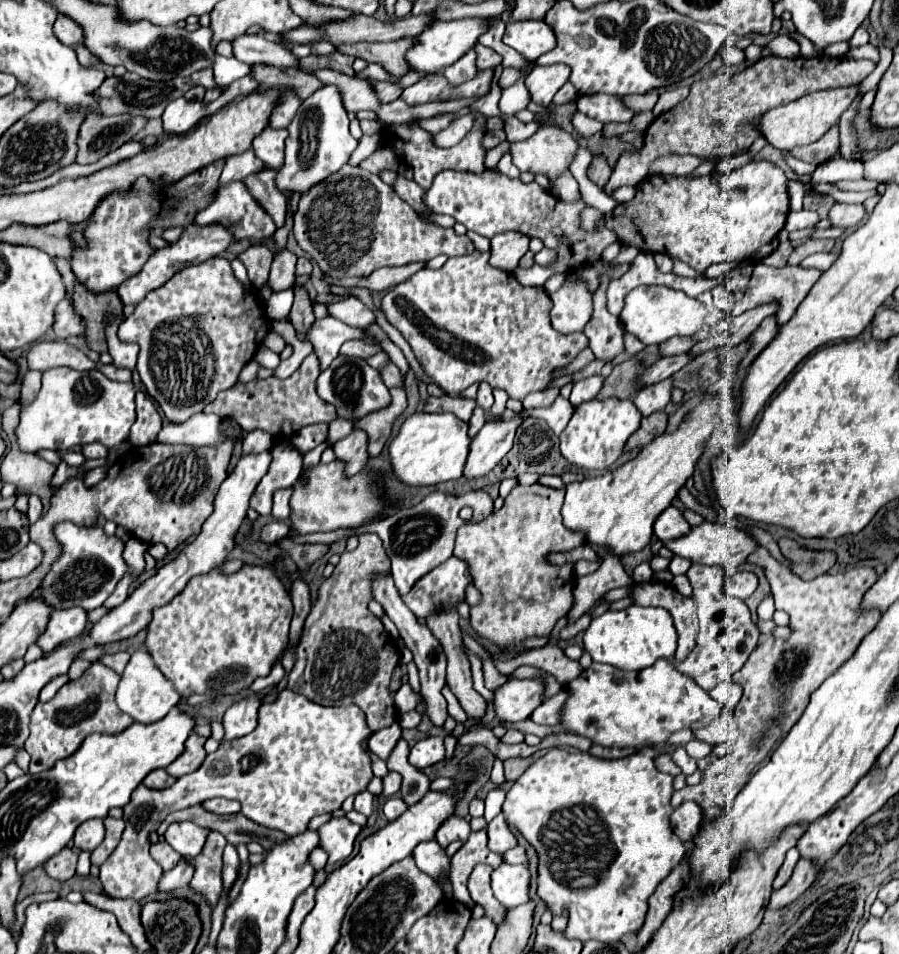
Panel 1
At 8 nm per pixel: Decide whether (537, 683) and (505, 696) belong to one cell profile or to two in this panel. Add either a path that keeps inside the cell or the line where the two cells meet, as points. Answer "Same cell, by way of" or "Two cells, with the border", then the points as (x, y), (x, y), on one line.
Same cell, by way of (521, 687)

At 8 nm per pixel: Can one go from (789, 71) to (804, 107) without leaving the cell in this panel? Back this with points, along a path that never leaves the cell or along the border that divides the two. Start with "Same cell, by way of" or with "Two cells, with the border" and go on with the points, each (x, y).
Two cells, with the border (749, 125), (755, 118), (758, 118), (758, 115), (777, 108), (777, 106), (799, 100), (799, 98), (813, 92), (858, 86)

